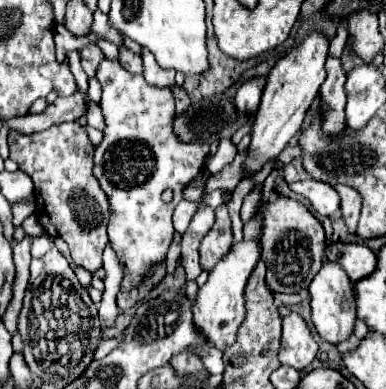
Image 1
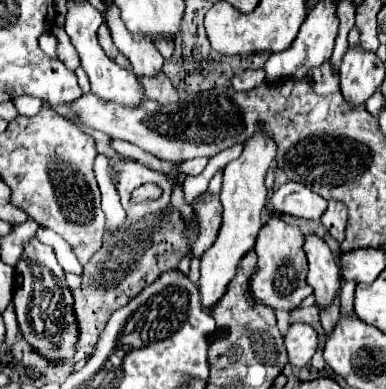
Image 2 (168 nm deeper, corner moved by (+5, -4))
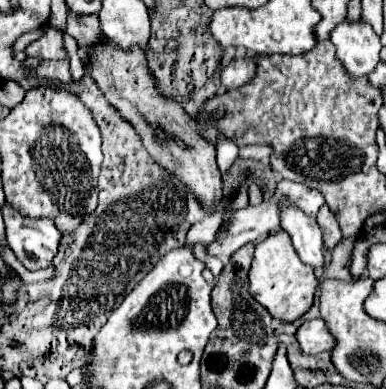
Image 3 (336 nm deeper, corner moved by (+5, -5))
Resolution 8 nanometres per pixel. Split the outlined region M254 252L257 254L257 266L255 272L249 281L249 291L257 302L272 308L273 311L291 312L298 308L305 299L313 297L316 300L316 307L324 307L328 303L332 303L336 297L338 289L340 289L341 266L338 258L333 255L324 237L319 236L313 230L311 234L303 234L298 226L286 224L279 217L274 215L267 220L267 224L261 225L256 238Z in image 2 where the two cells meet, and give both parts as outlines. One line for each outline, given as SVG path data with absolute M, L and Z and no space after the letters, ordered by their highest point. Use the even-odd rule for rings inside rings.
M272 215L267 220L267 224L261 225L254 247L254 252L258 257L257 266L249 281L249 291L254 300L261 302L261 304L268 306L268 308L272 308L273 311L282 310L290 313L291 310L298 308L301 302L311 297L310 294L313 293L313 287L310 287L306 280L308 260L306 260L305 251L303 251L303 244L304 234L302 230L298 226L286 224L279 217Z
M313 230L304 234L303 251L308 260L306 280L313 287L316 307L324 307L332 303L340 289L341 266L338 258L333 255L324 237Z

